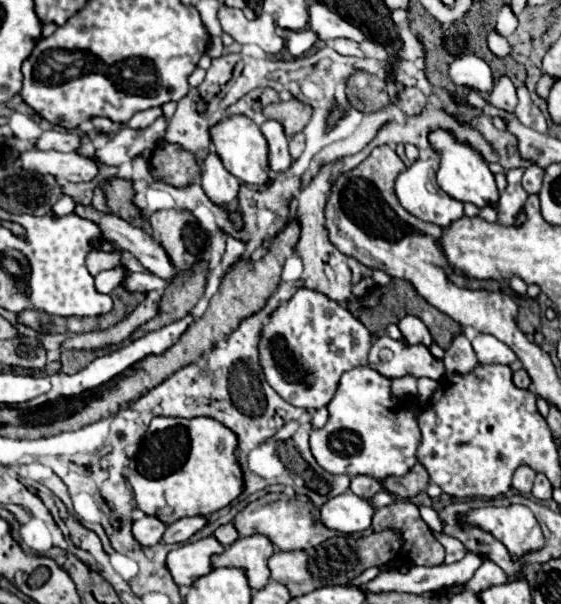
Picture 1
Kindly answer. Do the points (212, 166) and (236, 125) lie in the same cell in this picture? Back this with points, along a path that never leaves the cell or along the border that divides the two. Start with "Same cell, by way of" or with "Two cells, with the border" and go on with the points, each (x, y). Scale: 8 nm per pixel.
Two cells, with the border (212, 148), (221, 158), (223, 166), (233, 176), (236, 176), (240, 183)

